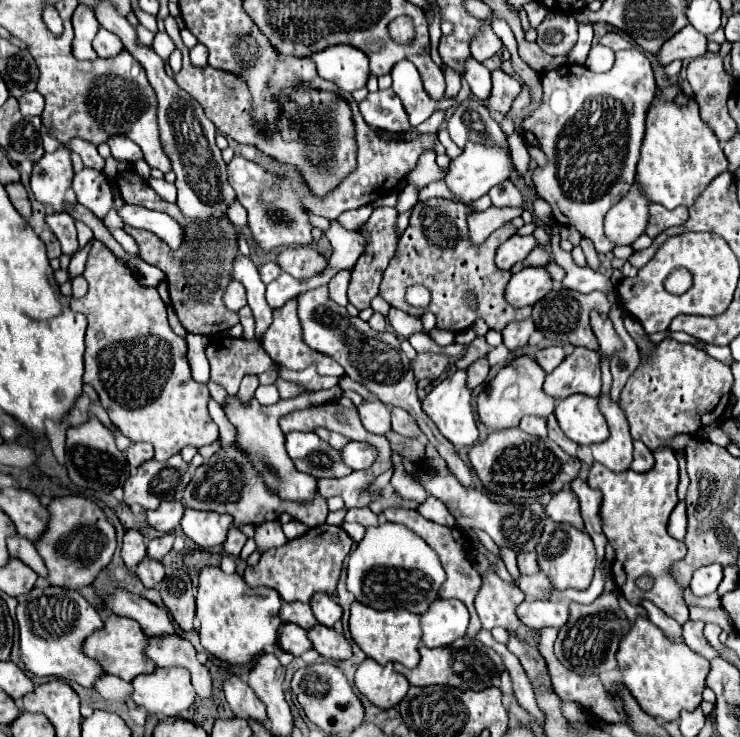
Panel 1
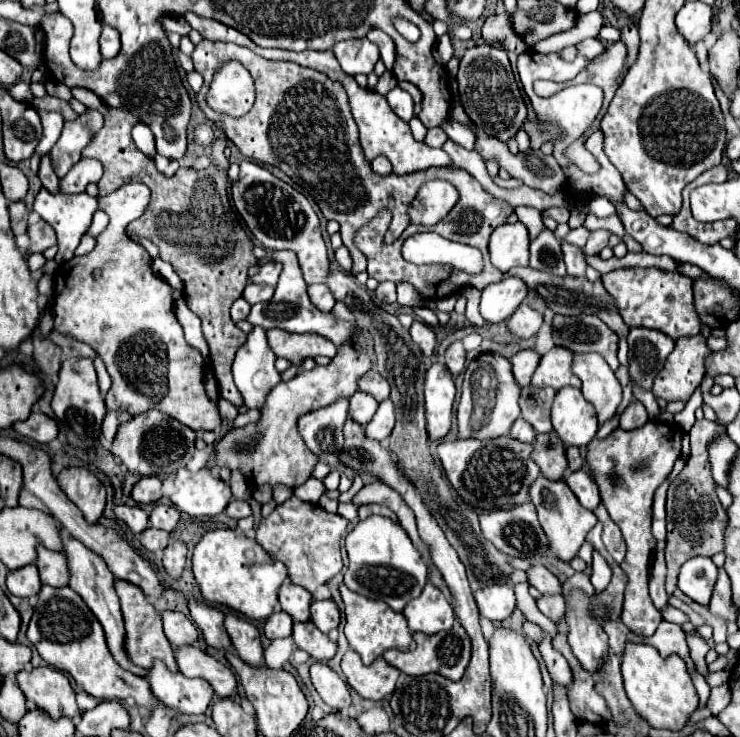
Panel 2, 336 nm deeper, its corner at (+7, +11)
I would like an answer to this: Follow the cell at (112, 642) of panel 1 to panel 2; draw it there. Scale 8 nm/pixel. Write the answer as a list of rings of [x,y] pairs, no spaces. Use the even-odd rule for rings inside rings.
[[[115,579],[115,589],[117,595],[121,599],[121,613],[125,619],[125,631],[127,631],[127,639],[125,639],[125,651],[131,657],[131,661],[139,667],[149,669],[149,665],[153,665],[153,661],[161,659],[165,661],[165,665],[171,671],[177,671],[177,663],[175,663],[175,653],[171,643],[167,641],[165,633],[163,633],[163,623],[161,623],[161,615],[157,613],[157,609],[147,601],[147,597],[143,595],[141,589],[137,589],[137,585],[129,583],[129,581],[121,581]]]

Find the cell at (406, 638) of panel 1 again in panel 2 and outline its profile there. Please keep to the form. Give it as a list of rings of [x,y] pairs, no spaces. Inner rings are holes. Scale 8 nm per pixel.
[[[345,583],[339,585],[339,591],[341,591],[343,603],[345,603],[345,617],[347,617],[345,637],[351,645],[351,649],[361,655],[365,665],[369,665],[373,659],[377,659],[387,649],[407,651],[413,647],[413,637],[411,637],[411,631],[407,627],[403,613],[389,609],[389,605],[385,605],[385,601],[375,601],[369,597],[361,597],[359,593],[353,593]]]

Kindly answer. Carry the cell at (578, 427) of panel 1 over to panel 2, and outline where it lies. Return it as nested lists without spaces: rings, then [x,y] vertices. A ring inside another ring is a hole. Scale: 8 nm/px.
[[[575,387],[559,389],[551,405],[551,423],[563,445],[585,447],[595,437],[599,425],[595,409]]]

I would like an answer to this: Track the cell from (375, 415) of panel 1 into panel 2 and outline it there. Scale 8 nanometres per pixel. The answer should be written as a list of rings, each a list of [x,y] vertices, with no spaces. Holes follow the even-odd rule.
[[[355,391],[353,397],[351,397],[351,405],[349,405],[349,417],[361,425],[367,425],[375,411],[377,411],[377,401],[369,395],[369,393],[363,393],[363,391]]]

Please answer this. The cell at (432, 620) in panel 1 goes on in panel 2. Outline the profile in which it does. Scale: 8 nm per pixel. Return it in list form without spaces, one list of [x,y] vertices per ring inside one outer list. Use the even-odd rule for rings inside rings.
[[[431,583],[425,585],[423,593],[417,599],[405,605],[403,615],[407,617],[411,631],[421,631],[427,635],[447,631],[455,623],[453,607],[449,605],[445,593]]]

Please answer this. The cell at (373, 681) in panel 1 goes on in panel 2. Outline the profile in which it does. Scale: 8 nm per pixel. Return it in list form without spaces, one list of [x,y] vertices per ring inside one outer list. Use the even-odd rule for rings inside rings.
[[[349,649],[343,655],[341,669],[347,677],[347,683],[363,697],[381,701],[385,695],[389,695],[395,689],[399,671],[391,667],[383,657],[377,657],[371,665],[363,665],[361,657]]]

